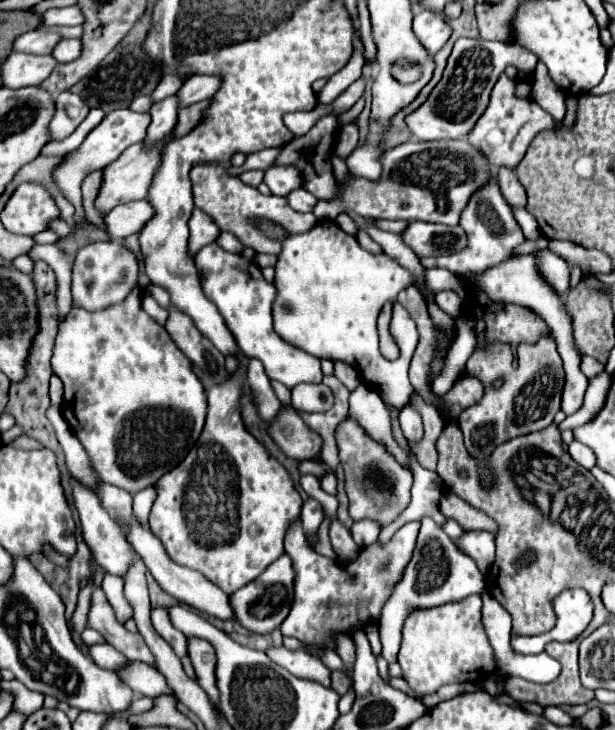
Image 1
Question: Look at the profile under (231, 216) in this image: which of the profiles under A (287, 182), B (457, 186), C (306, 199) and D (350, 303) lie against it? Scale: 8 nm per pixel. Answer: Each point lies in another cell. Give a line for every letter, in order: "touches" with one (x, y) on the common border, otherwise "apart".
A: touches (279, 195)
B: touches (315, 217)
C: touches (295, 209)
D: touches (281, 230)

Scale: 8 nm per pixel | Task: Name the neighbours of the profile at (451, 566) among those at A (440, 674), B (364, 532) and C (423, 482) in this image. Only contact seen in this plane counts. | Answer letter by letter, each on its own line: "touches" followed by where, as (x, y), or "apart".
A: touches (423, 610)
B: apart
C: touches (432, 518)

